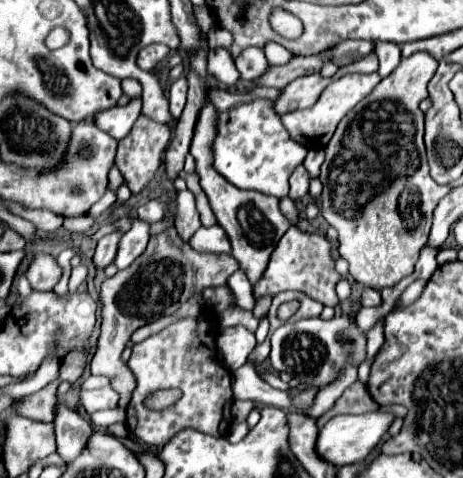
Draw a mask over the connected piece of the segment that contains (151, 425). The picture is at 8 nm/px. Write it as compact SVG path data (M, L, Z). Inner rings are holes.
M203 309L201 315L177 319L163 331L147 337L143 343L133 345L133 353L127 365L137 379L137 387L127 407L127 427L129 433L141 443L163 447L183 429L195 429L213 437L225 437L229 433L229 425L233 421L231 373L221 363L217 365L217 349L209 345L215 343L217 329L217 315L211 309ZM169 387L183 391L183 397L177 401L177 405L161 411L151 411L143 405L143 399L151 391Z

